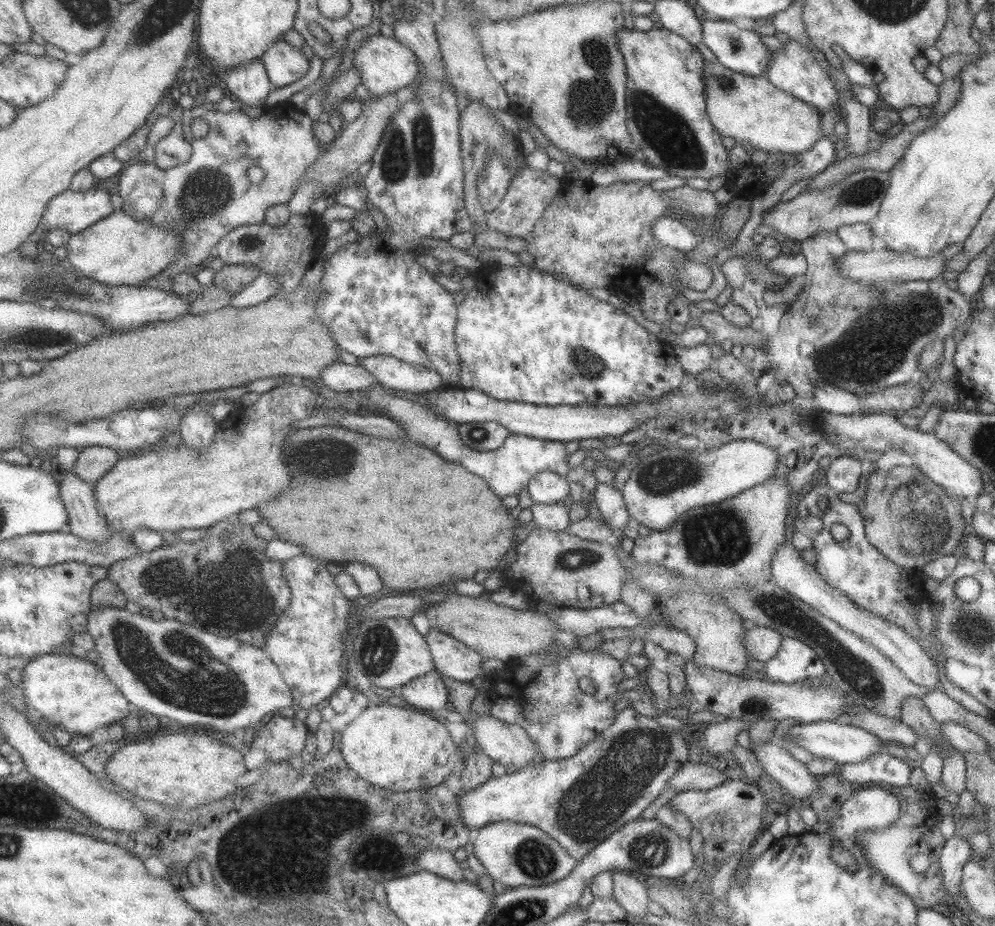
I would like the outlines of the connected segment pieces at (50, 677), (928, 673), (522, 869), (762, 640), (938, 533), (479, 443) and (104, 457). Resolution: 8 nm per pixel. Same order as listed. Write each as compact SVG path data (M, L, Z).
M55 652L39 655L23 669L22 683L26 701L42 714L50 726L64 729L71 735L77 733L91 735L100 727L109 728L115 722L123 721L134 710L131 701L110 680L110 677L102 670L100 663L89 662L78 653L58 655Z
M783 542L773 552L771 574L772 580L779 588L791 593L795 598L802 600L805 604L817 610L819 614L834 620L837 624L843 626L845 630L857 634L861 640L871 644L895 665L912 684L927 688L930 692L936 690L938 670L930 656L922 651L922 646L915 639L911 639L903 629L889 623L889 621L885 621L877 613L871 613L871 611L865 611L865 609L857 607L851 599L841 595L841 591L825 583L817 570L815 570L815 567L803 560L791 543Z
M502 822L479 829L474 853L496 881L514 889L543 886L566 879L575 870L574 856L555 837L533 824Z
M751 627L743 631L743 646L749 659L766 662L775 657L782 636L772 628Z
M913 464L908 467L893 466L886 471L875 468L871 474L869 473L865 485L865 510L862 512L864 535L868 543L893 564L901 566L903 570L916 569L921 572L921 567L929 560L951 554L969 531L961 517L959 503L960 498L947 496L943 487L939 487L938 484L929 480Z
M495 421L460 424L460 434L465 444L482 453L501 448L511 433L510 428Z
M106 446L86 448L81 451L74 470L79 478L95 485L103 476L109 474L122 458L123 455Z

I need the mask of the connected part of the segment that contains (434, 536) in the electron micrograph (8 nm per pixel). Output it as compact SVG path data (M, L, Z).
M328 424L293 432L285 440L285 446L287 456L291 456L291 492L285 490L256 510L273 528L277 538L303 546L305 555L347 562L349 550L349 562L373 564L385 574L385 584L391 586L390 590L414 593L419 588L431 588L453 580L473 580L479 570L493 571L520 545L515 528L523 528L523 522L509 514L509 509L503 506L503 500L491 490L485 478L475 476L459 463L447 462L437 452L413 440L381 438Z

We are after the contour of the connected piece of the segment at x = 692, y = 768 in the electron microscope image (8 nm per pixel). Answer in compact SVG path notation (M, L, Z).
M686 762L667 780L671 790L705 791L715 788L733 774L726 774L713 766L704 763Z

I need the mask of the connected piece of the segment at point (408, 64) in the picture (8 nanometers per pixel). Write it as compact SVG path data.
M381 33L371 35L363 40L357 52L354 54L354 66L361 71L363 86L369 90L372 96L383 96L397 90L407 88L413 84L421 72L419 57L413 49L401 44L395 37L383 36Z

